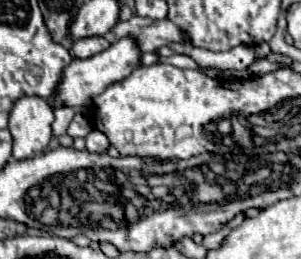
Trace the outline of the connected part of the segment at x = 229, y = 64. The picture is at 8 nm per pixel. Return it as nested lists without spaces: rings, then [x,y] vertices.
[[[170,43],[168,47],[178,55],[192,57],[202,69],[206,69],[206,67],[220,69],[220,71],[224,71],[224,69],[246,69],[254,61],[254,49],[248,45],[240,45],[240,47],[234,47],[230,51],[222,51],[222,53],[204,51],[204,49],[180,45],[180,43]]]

